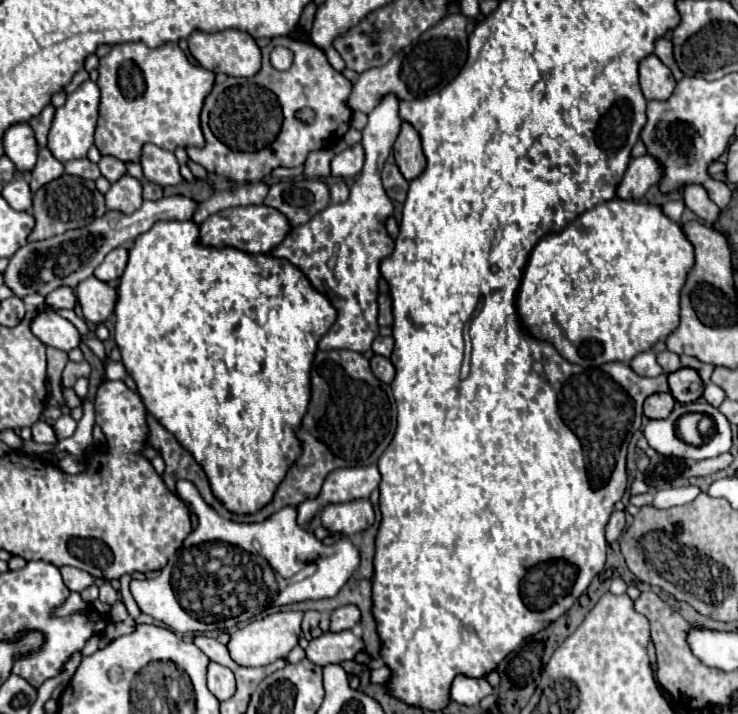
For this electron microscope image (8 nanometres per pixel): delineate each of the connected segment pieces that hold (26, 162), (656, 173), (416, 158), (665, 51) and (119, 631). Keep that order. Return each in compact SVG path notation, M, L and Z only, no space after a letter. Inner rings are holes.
M14 123L4 133L4 153L14 161L20 171L32 171L38 155L36 137L30 123Z
M646 153L642 157L636 157L636 159L630 161L622 183L618 185L616 195L620 199L634 199L634 201L638 201L662 177L664 177L664 165L660 165L660 161L656 161L656 157Z
M402 123L402 131L394 143L394 157L406 181L416 179L426 167L426 157L422 153L420 135L410 123Z
M658 39L656 41L656 47L654 47L654 55L668 67L674 65L674 57L672 57L672 43L668 39Z
M110 623L110 625L106 627L106 631L104 631L104 637L108 637L108 639L118 639L118 637L128 635L128 633L132 633L132 631L134 631L134 627L128 625L128 623Z

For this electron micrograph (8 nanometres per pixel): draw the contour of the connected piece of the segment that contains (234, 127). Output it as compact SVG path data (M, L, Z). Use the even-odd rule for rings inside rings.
M286 35L274 37L262 49L260 73L252 77L228 77L212 87L200 113L206 145L190 145L186 153L206 171L226 175L236 183L262 181L276 167L300 167L308 153L334 147L352 123L352 109L348 107L350 93L352 83L332 69L322 49ZM276 45L284 45L294 53L294 63L288 71L276 71L268 61ZM304 107L316 113L312 123L298 117L298 111Z

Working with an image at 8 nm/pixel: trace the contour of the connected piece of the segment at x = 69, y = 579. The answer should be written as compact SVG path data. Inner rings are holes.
M60 567L60 573L70 591L80 593L82 589L86 589L94 583L94 577L90 573L84 573L82 569L76 569L76 567Z

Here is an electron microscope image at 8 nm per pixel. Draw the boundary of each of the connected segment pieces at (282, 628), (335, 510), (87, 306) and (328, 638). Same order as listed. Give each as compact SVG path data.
M280 611L280 613L272 613L266 615L260 621L252 621L250 625L246 625L244 629L238 629L236 633L230 635L230 643L228 643L228 651L230 657L244 667L260 667L260 665L270 665L272 661L286 657L300 639L300 625L302 625L302 611Z
M368 499L330 503L322 509L322 525L342 535L362 533L374 523L374 509Z
M92 275L86 281L82 281L76 291L78 301L82 305L82 313L88 321L104 323L112 315L116 303L116 291L108 283Z
M352 631L324 633L322 637L312 639L306 649L306 657L320 667L354 659L358 653L364 653L364 641Z

